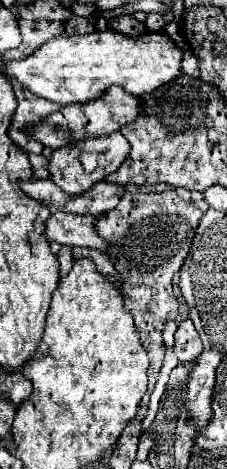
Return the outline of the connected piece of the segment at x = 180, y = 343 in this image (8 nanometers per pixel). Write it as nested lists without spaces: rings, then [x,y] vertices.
[[[185,318],[179,324],[179,328],[175,332],[175,346],[173,346],[173,350],[175,350],[175,356],[181,362],[191,362],[191,360],[195,360],[201,354],[201,350],[203,350],[201,336],[195,330],[191,318]]]

